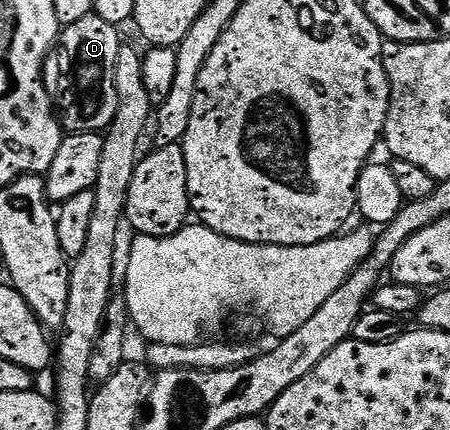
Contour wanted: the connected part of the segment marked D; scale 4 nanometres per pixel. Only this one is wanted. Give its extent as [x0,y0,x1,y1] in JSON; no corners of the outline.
[43,17,121,134]

